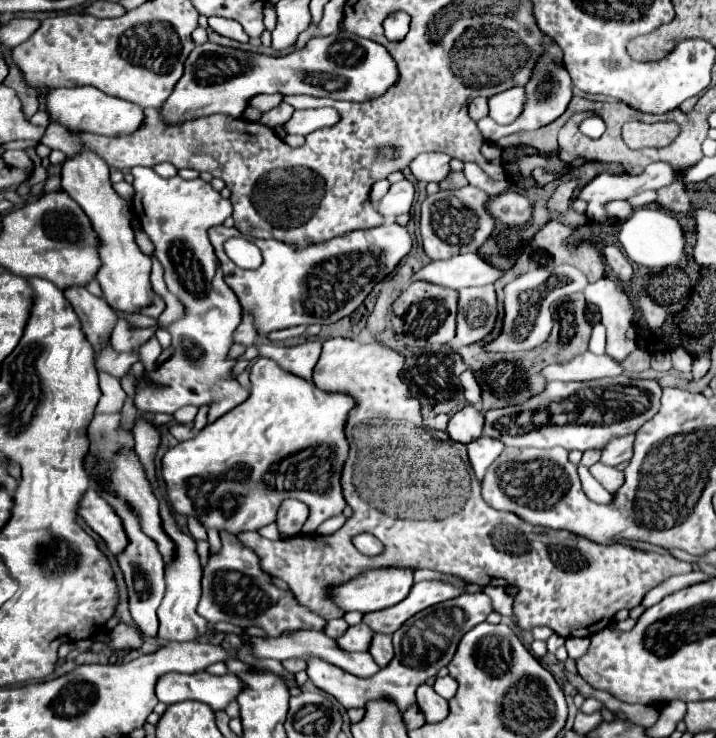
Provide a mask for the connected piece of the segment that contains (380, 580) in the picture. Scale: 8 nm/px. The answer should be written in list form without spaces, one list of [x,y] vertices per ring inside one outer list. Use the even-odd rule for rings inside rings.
[[[382,568],[370,570],[348,584],[332,588],[336,604],[344,610],[374,612],[398,604],[408,596],[412,588],[412,570],[410,568]]]

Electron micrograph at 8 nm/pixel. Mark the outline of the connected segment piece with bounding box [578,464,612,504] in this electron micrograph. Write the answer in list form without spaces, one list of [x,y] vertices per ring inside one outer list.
[[[578,466],[578,474],[580,474],[580,482],[582,482],[582,490],[584,494],[592,500],[592,502],[600,502],[600,504],[608,504],[612,500],[612,494],[608,490],[604,490],[604,486],[590,474],[590,470],[586,466]]]

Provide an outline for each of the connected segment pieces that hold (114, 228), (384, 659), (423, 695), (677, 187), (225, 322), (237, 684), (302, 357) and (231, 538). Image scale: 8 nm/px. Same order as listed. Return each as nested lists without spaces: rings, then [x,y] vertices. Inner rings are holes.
[[[82,148],[62,164],[62,190],[82,206],[82,210],[92,220],[94,230],[98,232],[102,244],[100,246],[102,268],[98,270],[96,280],[102,288],[104,300],[110,304],[110,308],[114,308],[114,312],[140,314],[140,310],[150,306],[156,296],[150,284],[152,260],[146,254],[142,254],[138,244],[134,242],[134,232],[130,226],[132,206],[128,200],[120,198],[114,192],[108,164],[96,152]]]
[[[376,634],[372,644],[370,644],[370,654],[372,658],[376,660],[378,666],[386,666],[392,656],[394,656],[394,650],[392,650],[392,636],[386,636],[386,634]]]
[[[422,684],[418,688],[416,702],[426,716],[426,722],[440,722],[448,716],[448,700],[438,696],[430,684]]]
[[[672,184],[668,188],[661,188],[657,191],[658,202],[662,206],[672,208],[672,212],[688,212],[690,200],[686,196],[684,184]]]
[[[132,168],[134,176],[134,204],[140,204],[140,224],[156,246],[156,258],[164,268],[164,280],[172,294],[186,306],[186,316],[166,326],[172,334],[174,355],[152,372],[145,372],[140,388],[136,388],[134,404],[138,410],[158,414],[172,414],[182,406],[208,406],[208,422],[218,420],[238,404],[242,404],[250,390],[240,386],[234,376],[236,362],[230,362],[228,352],[234,344],[234,332],[242,322],[242,308],[218,268],[218,258],[208,240],[208,228],[222,224],[232,216],[232,202],[222,198],[210,182],[160,178],[152,168]]]
[[[168,672],[156,682],[156,696],[164,704],[176,704],[184,700],[198,700],[212,710],[224,710],[230,700],[238,696],[244,684],[234,674],[212,676],[208,672],[178,674]]]
[[[318,340],[304,342],[298,346],[276,346],[274,343],[256,343],[256,346],[260,350],[260,356],[276,360],[284,370],[288,370],[296,376],[304,376],[306,380],[312,378],[314,366],[322,352],[322,342],[318,342]]]
[[[220,532],[222,548],[208,558],[202,574],[202,598],[198,604],[198,614],[208,622],[232,622],[240,628],[258,626],[266,630],[268,636],[280,636],[284,632],[298,630],[324,630],[326,620],[316,616],[312,610],[300,606],[290,590],[282,590],[272,582],[272,576],[260,568],[260,558],[252,548],[238,542],[232,532]]]

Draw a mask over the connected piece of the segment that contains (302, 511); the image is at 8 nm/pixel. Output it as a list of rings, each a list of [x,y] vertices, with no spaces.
[[[284,500],[278,510],[278,530],[286,536],[300,534],[304,522],[308,518],[308,506],[300,500]]]

